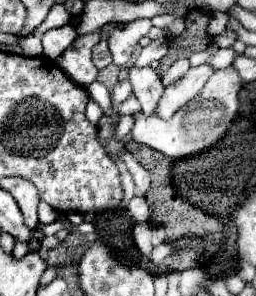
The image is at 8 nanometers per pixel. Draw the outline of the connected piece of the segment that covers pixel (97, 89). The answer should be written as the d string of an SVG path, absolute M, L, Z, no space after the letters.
M95 81L95 83L91 83L91 85L87 87L87 93L89 93L89 97L91 97L91 99L95 99L95 101L101 105L103 113L105 113L107 117L111 117L111 119L113 119L113 125L117 125L117 121L119 121L119 115L115 115L115 113L113 113L111 95L109 95L107 87L105 87L105 85L101 85L99 81Z

